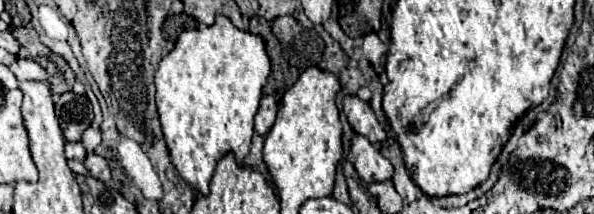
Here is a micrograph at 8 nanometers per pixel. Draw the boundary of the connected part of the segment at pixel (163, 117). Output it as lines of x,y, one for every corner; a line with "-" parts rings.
224,16
212,26
184,30
174,50
160,62
154,82
164,140
180,178
198,196
208,194
212,172
226,154
232,152
236,162
244,164
268,74
270,60
262,38
238,30

